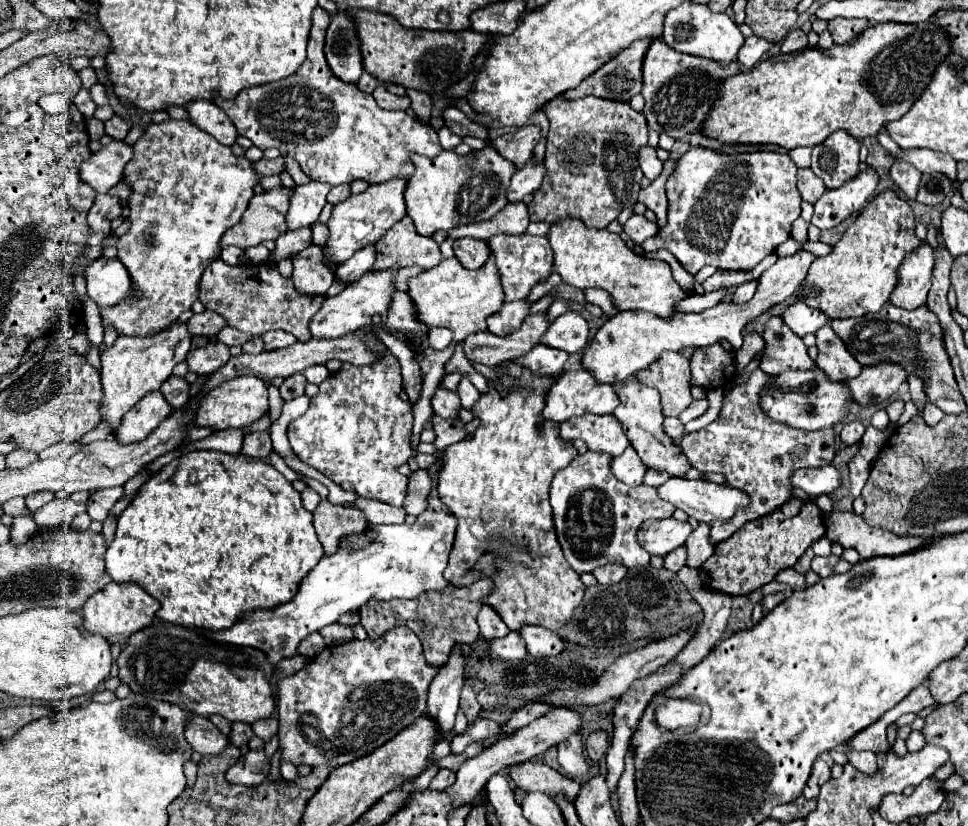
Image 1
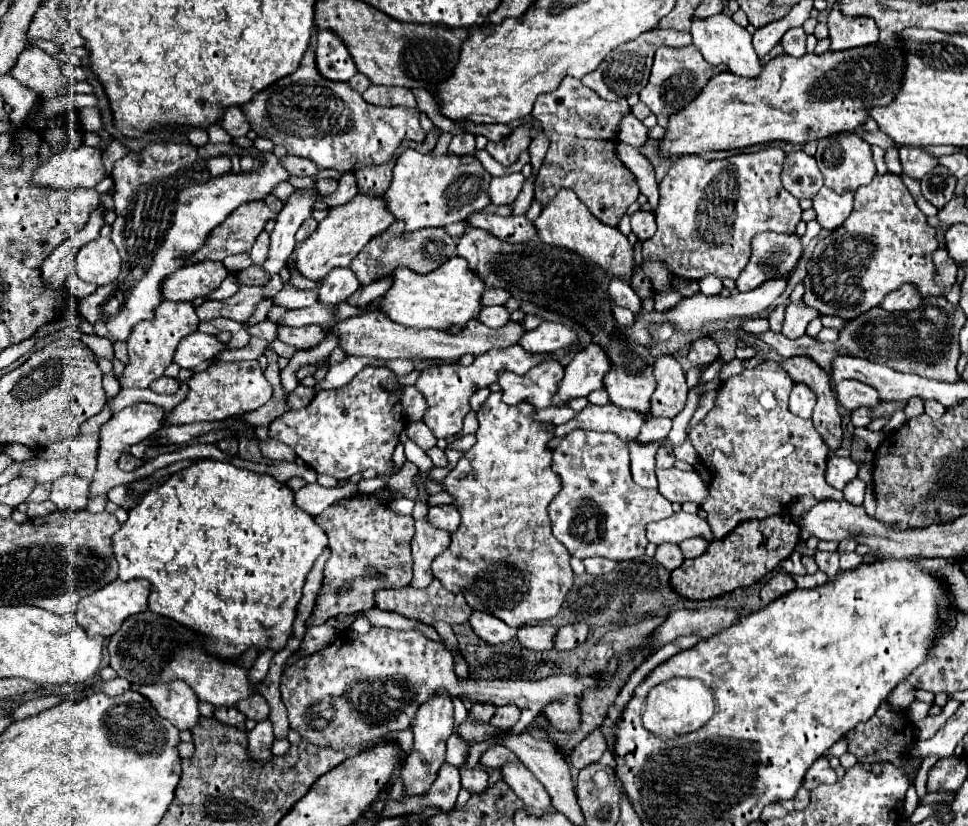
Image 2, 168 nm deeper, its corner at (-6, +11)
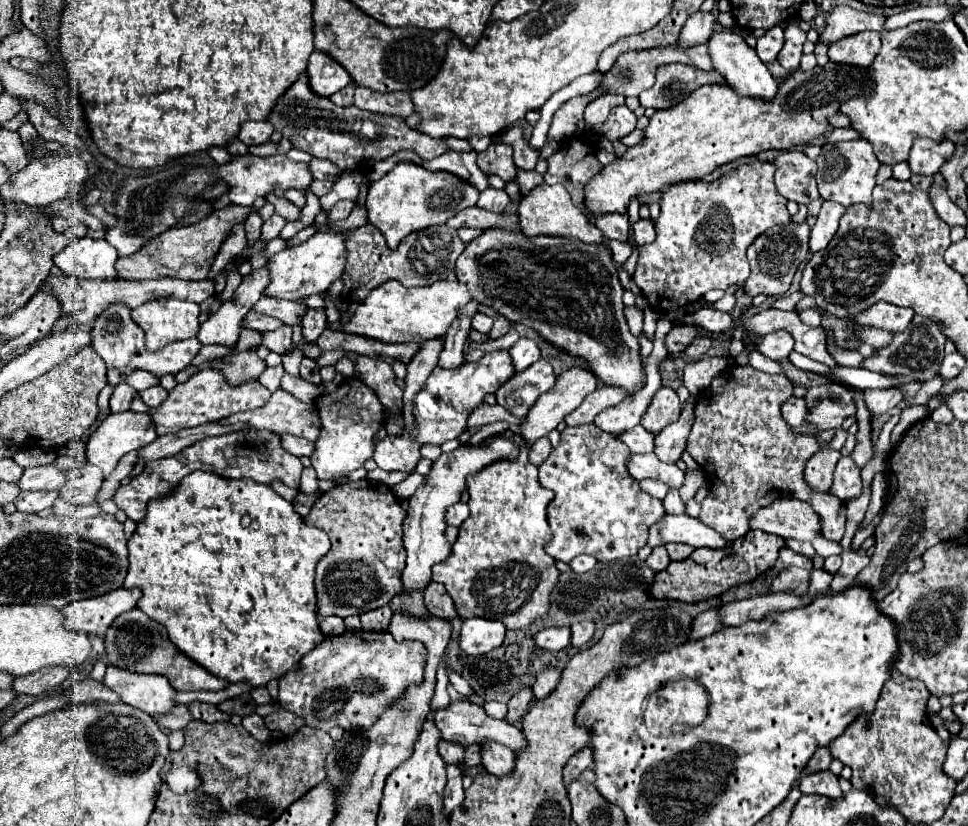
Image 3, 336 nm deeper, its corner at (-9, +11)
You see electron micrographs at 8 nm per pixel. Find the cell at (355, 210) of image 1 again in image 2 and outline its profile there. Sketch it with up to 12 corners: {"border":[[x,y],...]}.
{"border":[[382,197],[332,207],[292,251],[294,269],[322,281],[348,267],[394,217]]}

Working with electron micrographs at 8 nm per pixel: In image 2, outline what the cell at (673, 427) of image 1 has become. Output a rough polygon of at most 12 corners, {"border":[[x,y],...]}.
{"border":[[646,417],[636,443],[654,443],[672,429],[672,419]]}

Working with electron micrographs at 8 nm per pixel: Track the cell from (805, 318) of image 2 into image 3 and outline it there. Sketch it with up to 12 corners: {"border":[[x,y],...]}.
{"border":[[781,331],[763,337],[757,351],[779,361],[793,351],[793,337]]}

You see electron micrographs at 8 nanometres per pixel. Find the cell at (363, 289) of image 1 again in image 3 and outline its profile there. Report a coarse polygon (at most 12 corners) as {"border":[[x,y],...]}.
{"border":[[247,313],[245,323],[255,331],[283,327],[275,317]]}

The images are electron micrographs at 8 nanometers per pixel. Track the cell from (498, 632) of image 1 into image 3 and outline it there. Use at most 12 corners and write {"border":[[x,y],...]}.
{"border":[[463,621],[463,653],[485,655],[503,645],[501,621]]}

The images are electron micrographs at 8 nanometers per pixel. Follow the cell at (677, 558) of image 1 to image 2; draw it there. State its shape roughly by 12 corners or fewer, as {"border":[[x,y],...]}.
{"border":[[658,545],[654,559],[674,571],[684,561],[678,545]]}

